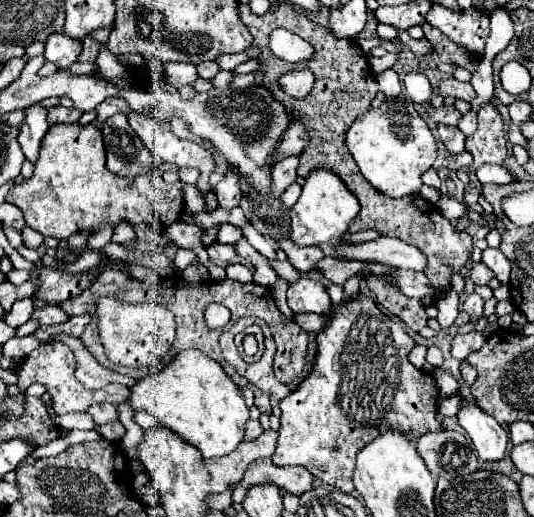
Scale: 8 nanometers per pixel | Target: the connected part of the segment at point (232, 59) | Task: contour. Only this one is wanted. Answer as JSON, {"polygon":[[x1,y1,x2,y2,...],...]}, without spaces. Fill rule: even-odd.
{"polygon":[[245,51,245,53,227,53,227,55,221,55,219,59,215,59,215,63,219,65,219,69,223,69,223,71,231,71,231,69,235,69,235,65,239,65,239,63,243,63,243,61,247,61,249,57,255,57,257,55,257,51]]}

